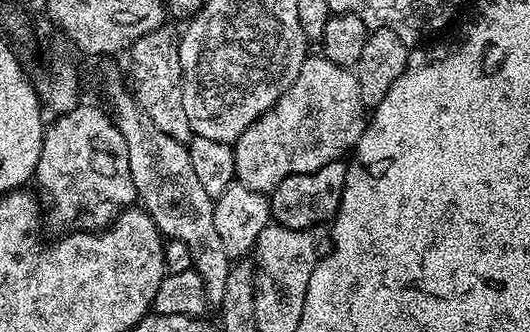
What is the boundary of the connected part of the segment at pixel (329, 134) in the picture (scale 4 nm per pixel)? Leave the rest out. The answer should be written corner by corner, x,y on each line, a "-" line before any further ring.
321,53
311,54
304,61
296,81
278,98
276,105
272,105
272,109
264,112
248,129
244,129
242,136
232,144
234,178
253,191
272,192
289,175
312,173
324,165
339,162
343,157
349,156
358,146
367,122
368,109
362,104
357,74
349,67
328,61

